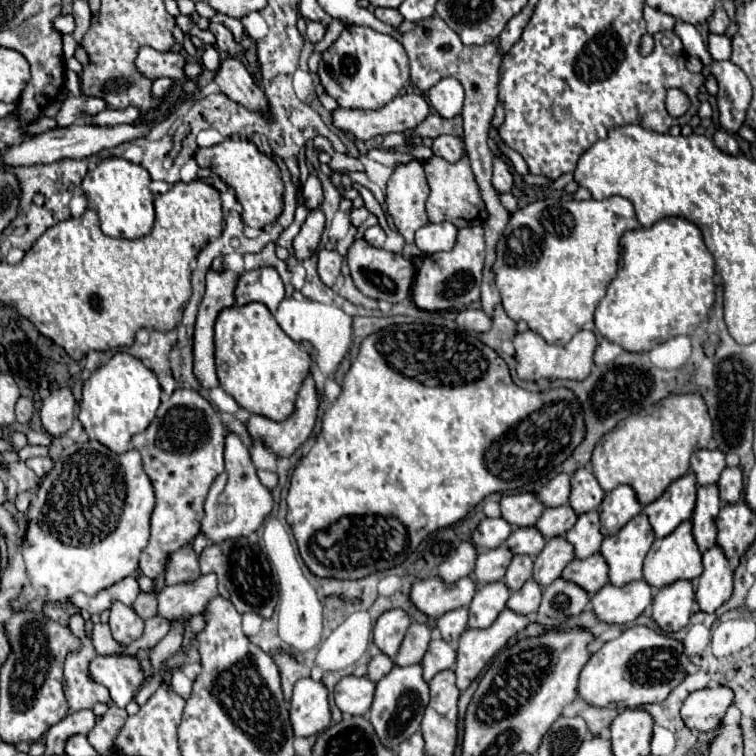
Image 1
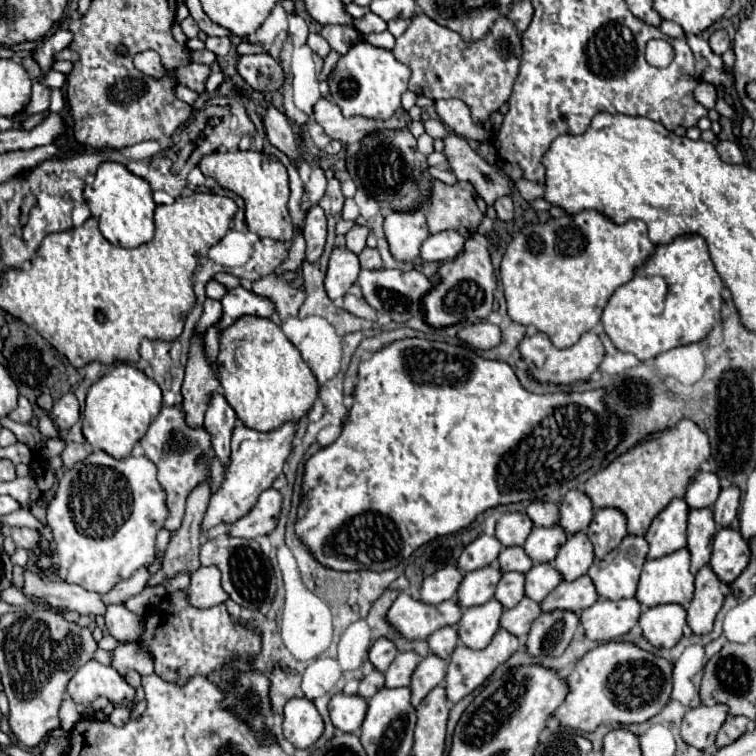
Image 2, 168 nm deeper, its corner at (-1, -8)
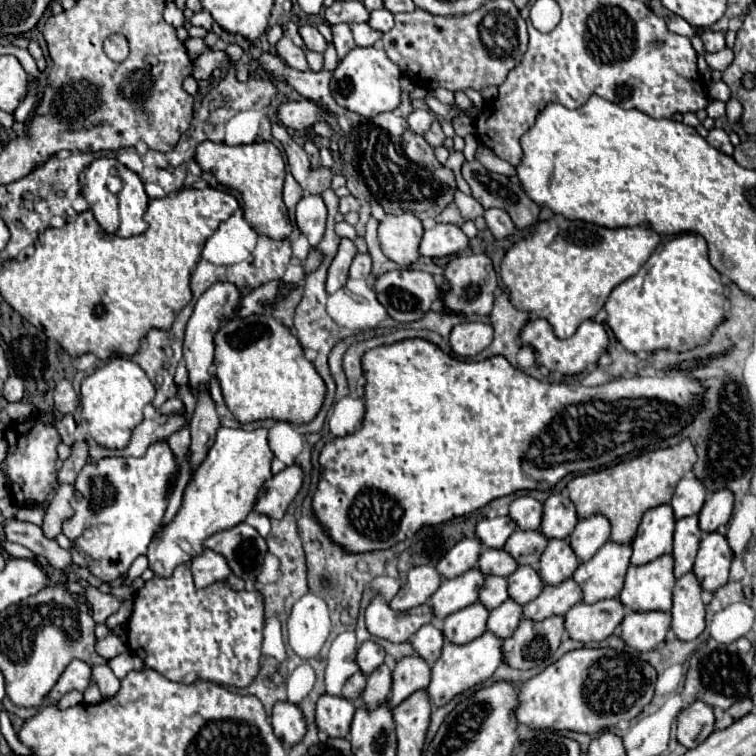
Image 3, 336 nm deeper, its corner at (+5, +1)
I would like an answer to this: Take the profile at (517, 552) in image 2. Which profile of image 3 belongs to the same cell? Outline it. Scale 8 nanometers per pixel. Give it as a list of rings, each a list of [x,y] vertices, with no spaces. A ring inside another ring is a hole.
[[[485,549],[479,557],[479,571],[485,575],[509,577],[517,569],[515,559],[503,549]]]

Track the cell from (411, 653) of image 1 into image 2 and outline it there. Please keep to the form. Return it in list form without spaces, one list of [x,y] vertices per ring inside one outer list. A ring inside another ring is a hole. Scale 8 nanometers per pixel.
[[[413,650],[397,654],[393,664],[385,672],[385,686],[389,686],[389,688],[409,686],[411,684],[411,676],[413,676],[419,660],[421,660],[421,656],[417,652],[413,652]]]

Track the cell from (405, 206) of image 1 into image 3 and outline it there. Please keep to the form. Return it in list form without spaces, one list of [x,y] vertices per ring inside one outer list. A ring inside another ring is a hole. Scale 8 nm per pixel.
[[[413,213],[391,215],[379,223],[379,241],[383,253],[401,267],[409,267],[419,259],[419,241],[423,225]]]

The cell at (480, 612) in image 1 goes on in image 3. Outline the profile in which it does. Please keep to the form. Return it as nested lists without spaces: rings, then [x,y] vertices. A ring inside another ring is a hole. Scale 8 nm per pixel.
[[[473,603],[443,621],[443,637],[449,643],[455,645],[465,645],[473,639],[477,639],[481,633],[485,633],[485,623],[487,623],[489,611],[481,603]]]

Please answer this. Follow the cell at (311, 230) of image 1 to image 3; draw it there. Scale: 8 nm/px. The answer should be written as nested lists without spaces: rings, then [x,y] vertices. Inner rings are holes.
[[[307,195],[297,203],[297,227],[309,239],[311,247],[317,247],[325,233],[327,207],[321,195]]]

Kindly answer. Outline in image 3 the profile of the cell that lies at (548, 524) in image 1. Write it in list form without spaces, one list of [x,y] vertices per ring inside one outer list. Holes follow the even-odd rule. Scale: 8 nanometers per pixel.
[[[517,529],[507,539],[503,549],[517,561],[517,565],[537,567],[545,545],[547,545],[547,539],[539,531],[521,531],[521,529]]]

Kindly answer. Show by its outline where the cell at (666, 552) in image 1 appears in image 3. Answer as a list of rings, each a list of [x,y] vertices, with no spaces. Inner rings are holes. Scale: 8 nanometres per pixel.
[[[663,555],[647,565],[631,565],[625,575],[619,601],[637,613],[669,611],[671,591],[675,585],[673,557]]]

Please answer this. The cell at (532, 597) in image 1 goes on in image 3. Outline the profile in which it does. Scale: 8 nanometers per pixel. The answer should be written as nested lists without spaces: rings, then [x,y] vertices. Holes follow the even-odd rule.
[[[507,599],[505,603],[501,603],[497,609],[493,609],[489,613],[487,619],[487,631],[495,633],[499,639],[507,639],[515,633],[519,621],[521,621],[521,605]]]

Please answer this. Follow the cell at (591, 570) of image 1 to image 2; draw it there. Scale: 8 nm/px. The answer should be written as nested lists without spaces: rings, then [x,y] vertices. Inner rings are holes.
[[[579,576],[573,582],[563,580],[541,604],[541,608],[545,612],[549,610],[571,610],[571,612],[581,612],[585,608],[589,608],[595,600],[599,598],[599,594],[595,594],[595,584],[591,582],[591,578]]]

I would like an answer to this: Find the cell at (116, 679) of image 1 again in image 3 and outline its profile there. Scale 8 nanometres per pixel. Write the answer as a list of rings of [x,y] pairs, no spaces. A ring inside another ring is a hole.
[[[75,659],[67,665],[67,669],[63,671],[63,675],[55,683],[55,687],[49,691],[49,699],[59,701],[65,693],[69,693],[73,689],[83,693],[87,689],[89,681],[91,681],[91,665],[87,665],[85,661]]]

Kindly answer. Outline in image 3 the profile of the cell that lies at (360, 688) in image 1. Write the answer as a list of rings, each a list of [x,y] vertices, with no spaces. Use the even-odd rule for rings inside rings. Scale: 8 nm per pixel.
[[[321,695],[315,707],[315,723],[319,731],[325,731],[327,737],[347,737],[351,729],[351,719],[355,705],[345,697]]]

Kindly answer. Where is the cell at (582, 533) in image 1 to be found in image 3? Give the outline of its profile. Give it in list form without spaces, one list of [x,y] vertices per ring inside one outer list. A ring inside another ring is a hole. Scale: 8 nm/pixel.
[[[549,539],[541,555],[537,573],[545,585],[559,585],[575,573],[577,565],[579,561],[567,539]]]

